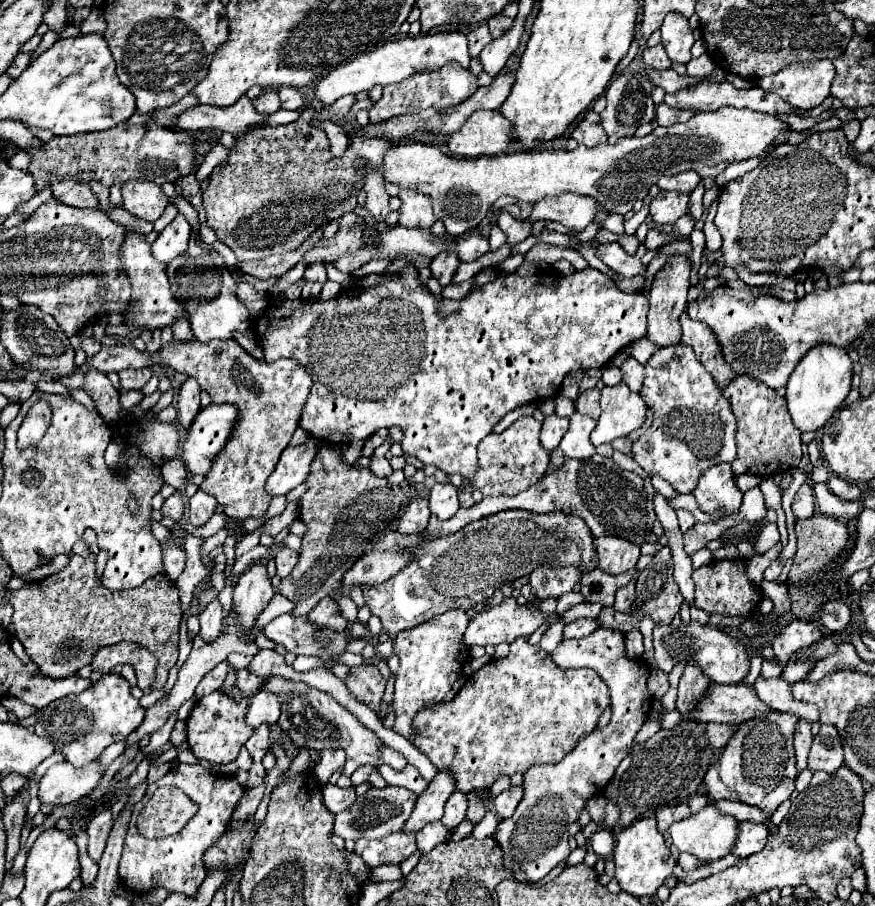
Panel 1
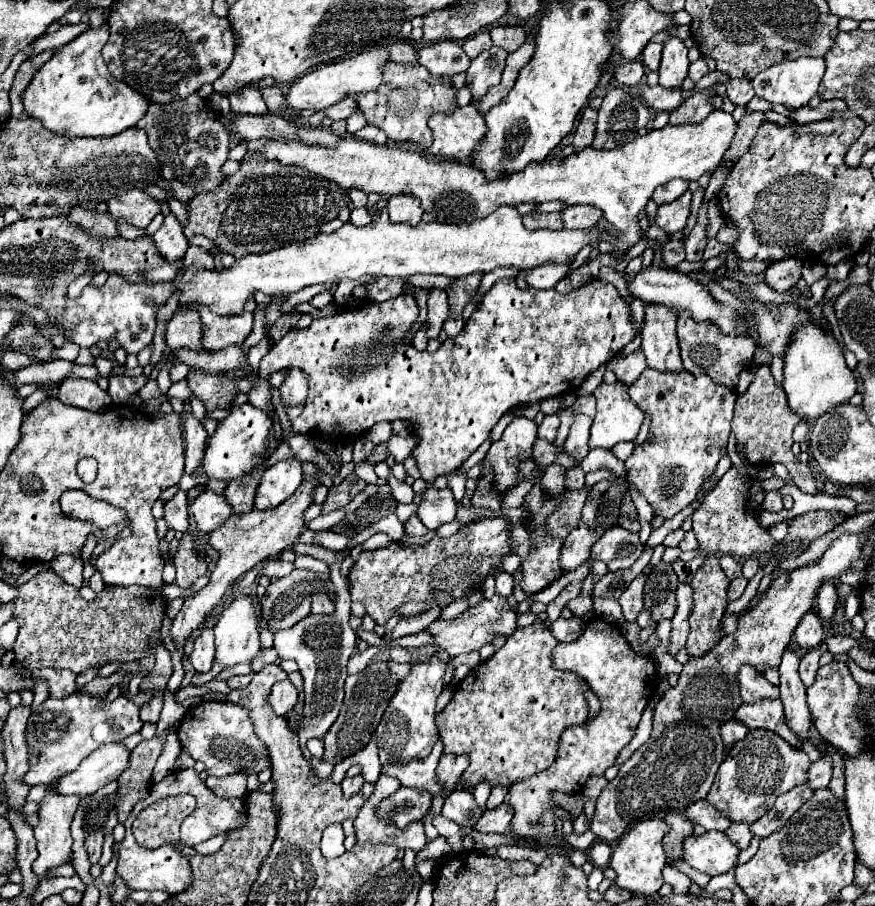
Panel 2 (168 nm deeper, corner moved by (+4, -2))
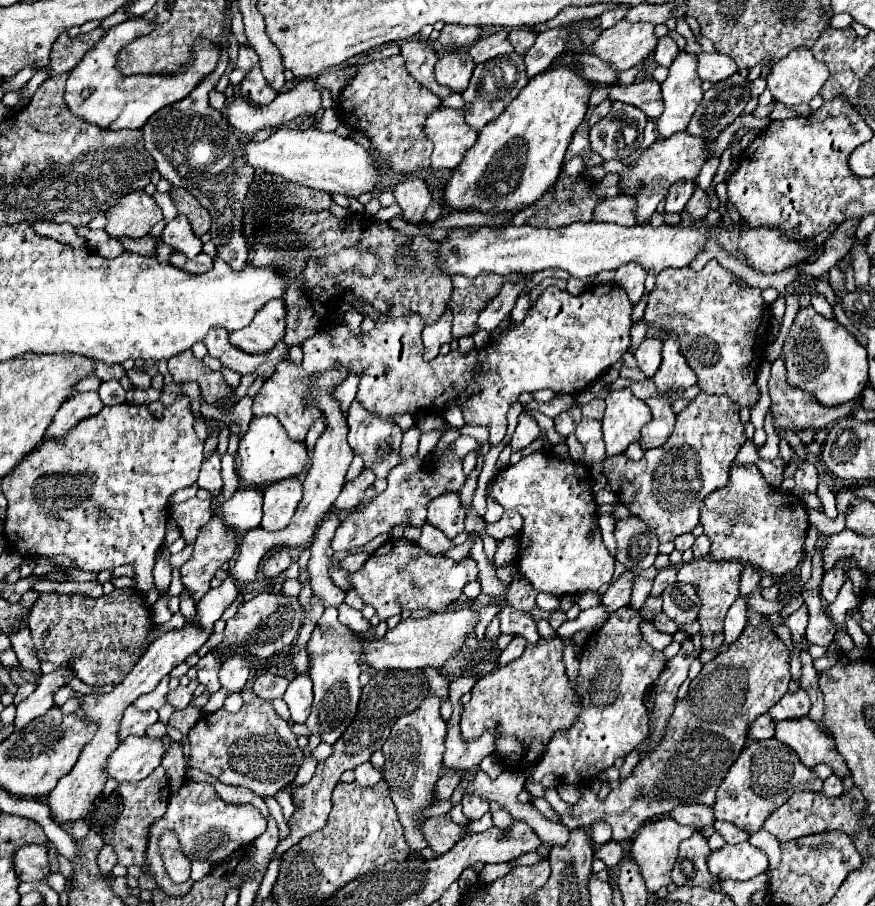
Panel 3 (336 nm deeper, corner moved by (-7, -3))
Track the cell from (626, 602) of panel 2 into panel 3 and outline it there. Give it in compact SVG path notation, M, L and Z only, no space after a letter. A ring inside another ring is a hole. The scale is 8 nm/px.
M669 566L669 568L665 568L665 570L659 570L657 576L655 576L655 580L653 580L653 588L651 588L651 594L649 594L649 596L661 596L661 592L663 592L669 584L673 584L675 580L677 580L677 568Z

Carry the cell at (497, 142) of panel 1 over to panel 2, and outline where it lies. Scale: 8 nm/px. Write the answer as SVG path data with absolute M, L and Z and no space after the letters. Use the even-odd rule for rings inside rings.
M474 105L456 107L454 113L434 113L428 119L432 129L432 145L428 147L430 155L452 159L458 163L468 163L476 143L482 141L486 133L484 117L476 111Z

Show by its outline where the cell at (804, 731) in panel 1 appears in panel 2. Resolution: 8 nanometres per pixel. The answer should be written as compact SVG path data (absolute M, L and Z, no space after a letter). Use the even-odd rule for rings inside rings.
M786 647L782 655L782 663L778 667L778 673L780 673L778 687L780 687L780 699L784 703L786 723L804 741L808 739L812 715L806 705L806 687L798 677L798 665L800 665L800 659L790 647Z

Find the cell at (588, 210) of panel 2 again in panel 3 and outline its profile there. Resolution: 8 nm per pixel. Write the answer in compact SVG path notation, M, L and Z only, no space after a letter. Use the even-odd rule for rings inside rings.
M627 196L601 198L595 206L593 220L595 222L615 222L621 226L635 226L635 202L627 200Z

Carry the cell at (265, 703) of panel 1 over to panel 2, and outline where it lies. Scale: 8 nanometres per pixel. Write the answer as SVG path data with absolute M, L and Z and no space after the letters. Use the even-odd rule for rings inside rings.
M286 679L286 681L280 681L272 687L272 693L270 693L270 705L274 709L276 715L286 715L288 711L292 711L292 707L296 705L298 701L298 691L296 687Z

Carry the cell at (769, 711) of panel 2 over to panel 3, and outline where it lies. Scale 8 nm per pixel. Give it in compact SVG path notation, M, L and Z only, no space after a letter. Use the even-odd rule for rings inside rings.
M807 716L775 722L775 736L791 746L809 768L825 762L833 768L837 776L849 774L843 756L833 750L833 740L829 738L829 734Z

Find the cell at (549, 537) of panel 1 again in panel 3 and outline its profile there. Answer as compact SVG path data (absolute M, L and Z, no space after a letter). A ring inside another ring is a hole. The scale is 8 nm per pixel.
M391 538L377 548L355 574L351 574L351 584L361 600L371 604L381 620L387 620L405 610L429 608L433 612L443 612L461 596L465 584L477 580L477 576L479 568L471 556L457 562L443 554L433 556L407 538Z

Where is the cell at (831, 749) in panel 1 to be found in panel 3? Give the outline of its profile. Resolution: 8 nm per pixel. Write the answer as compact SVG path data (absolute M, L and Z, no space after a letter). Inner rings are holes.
M831 774L831 776L823 782L823 794L825 794L825 796L841 796L841 794L843 794L843 784L841 784L839 776Z

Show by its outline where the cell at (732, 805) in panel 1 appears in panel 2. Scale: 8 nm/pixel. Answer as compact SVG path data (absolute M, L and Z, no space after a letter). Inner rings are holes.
M696 801L682 813L684 813L684 817L688 817L690 823L702 825L706 831L710 831L710 829L726 831L730 827L730 821L726 817L722 817L708 801Z

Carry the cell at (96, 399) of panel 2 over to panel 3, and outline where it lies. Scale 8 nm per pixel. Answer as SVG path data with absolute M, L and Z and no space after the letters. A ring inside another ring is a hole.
M85 392L85 394L73 394L69 400L63 402L59 412L55 414L55 420L51 428L47 428L45 438L59 438L67 434L79 420L99 414L103 408L103 402L99 400L97 392Z

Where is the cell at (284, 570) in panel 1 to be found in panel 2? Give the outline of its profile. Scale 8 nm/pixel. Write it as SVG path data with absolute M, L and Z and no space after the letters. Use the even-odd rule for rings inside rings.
M268 559L262 567L262 575L270 577L270 579L280 579L284 575L290 575L294 571L294 563L282 561L282 559Z

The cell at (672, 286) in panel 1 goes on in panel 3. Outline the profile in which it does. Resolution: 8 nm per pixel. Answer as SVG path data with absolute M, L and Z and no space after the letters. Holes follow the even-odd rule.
M667 334L663 340L663 362L653 376L653 382L657 390L669 392L669 390L679 390L697 384L697 376L687 364L685 356L681 354L679 348L679 338L677 334Z

